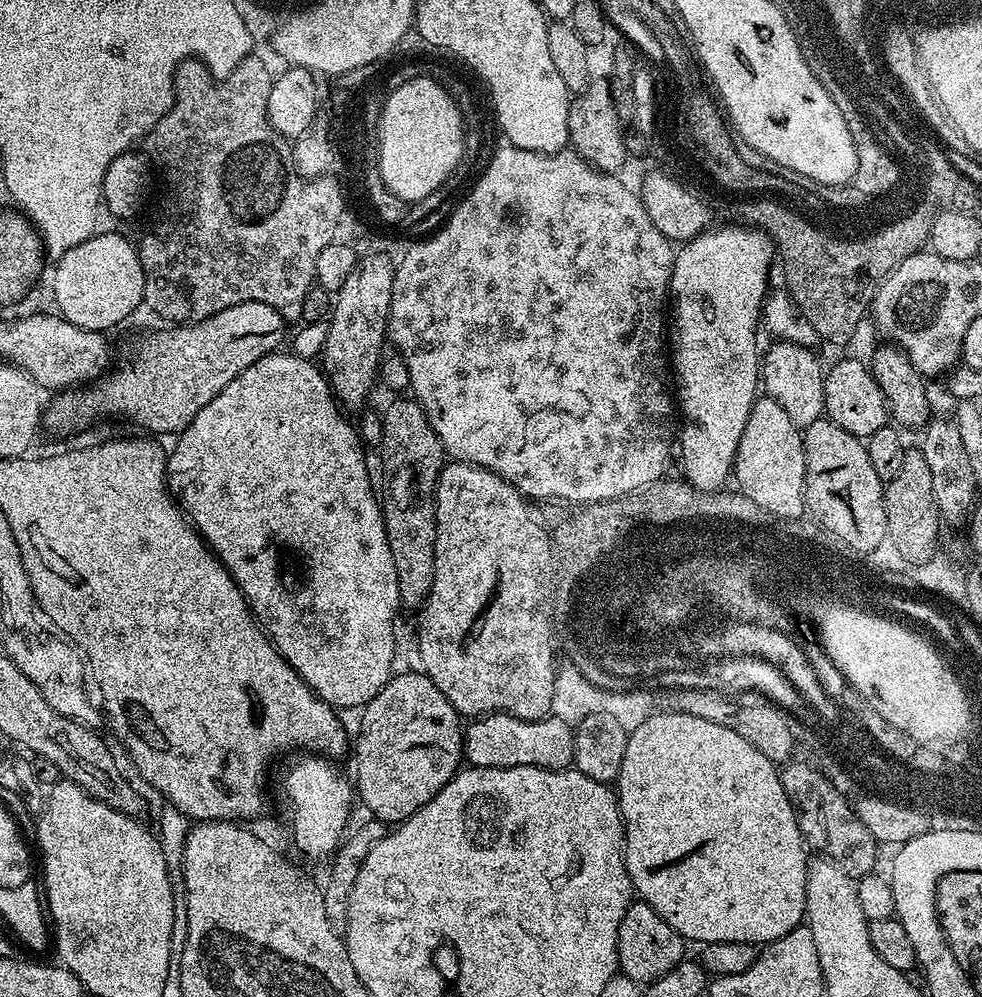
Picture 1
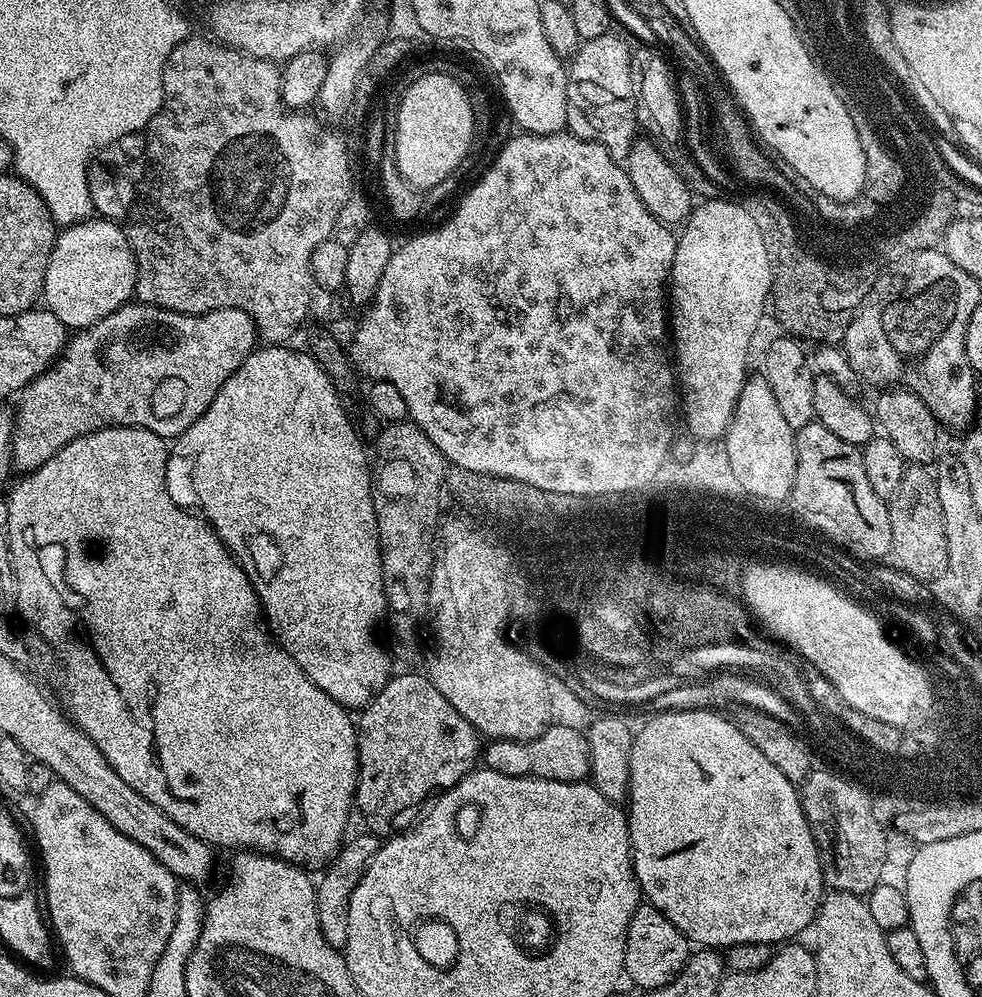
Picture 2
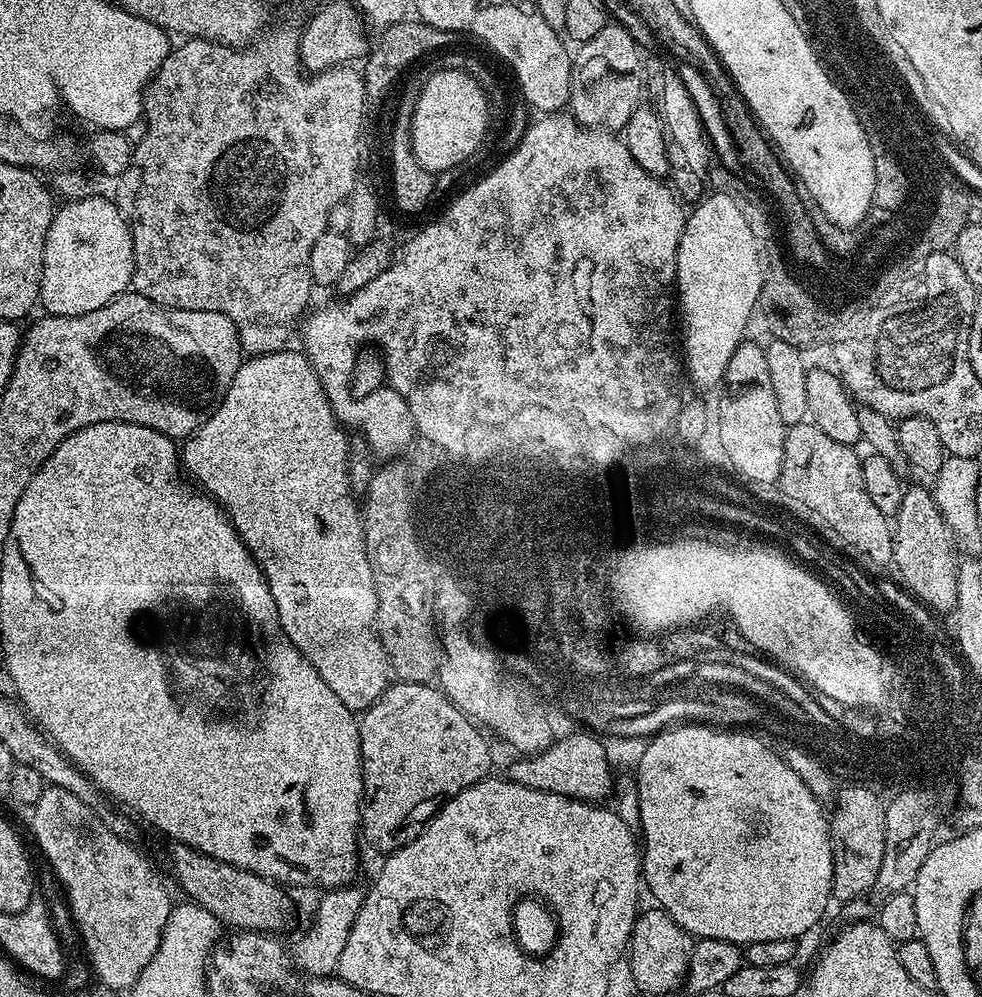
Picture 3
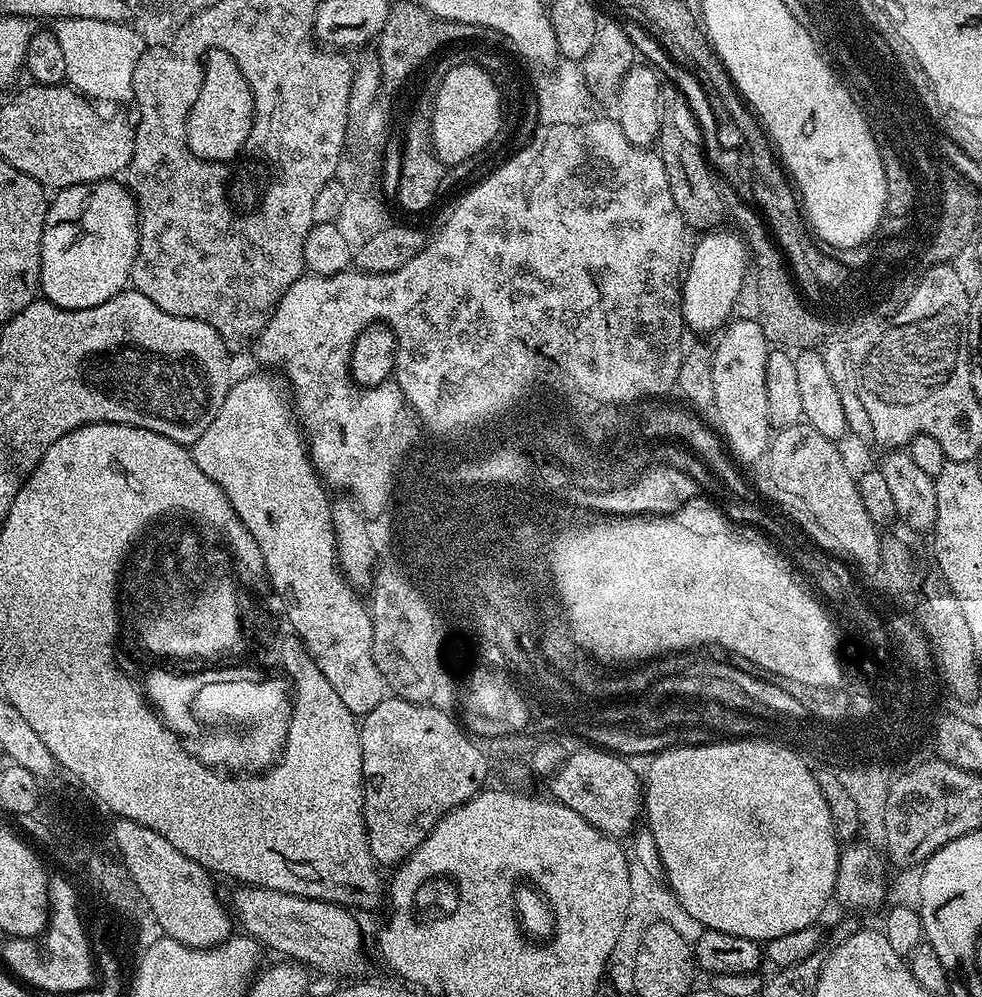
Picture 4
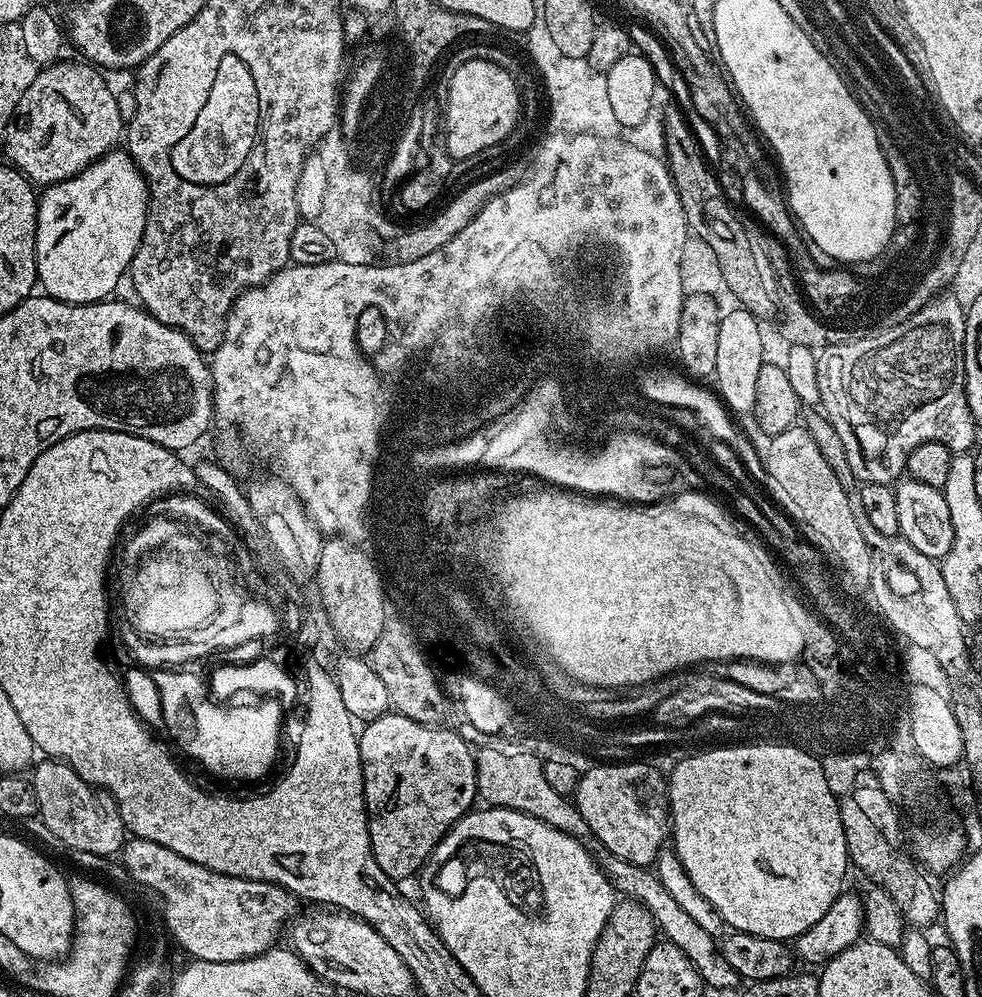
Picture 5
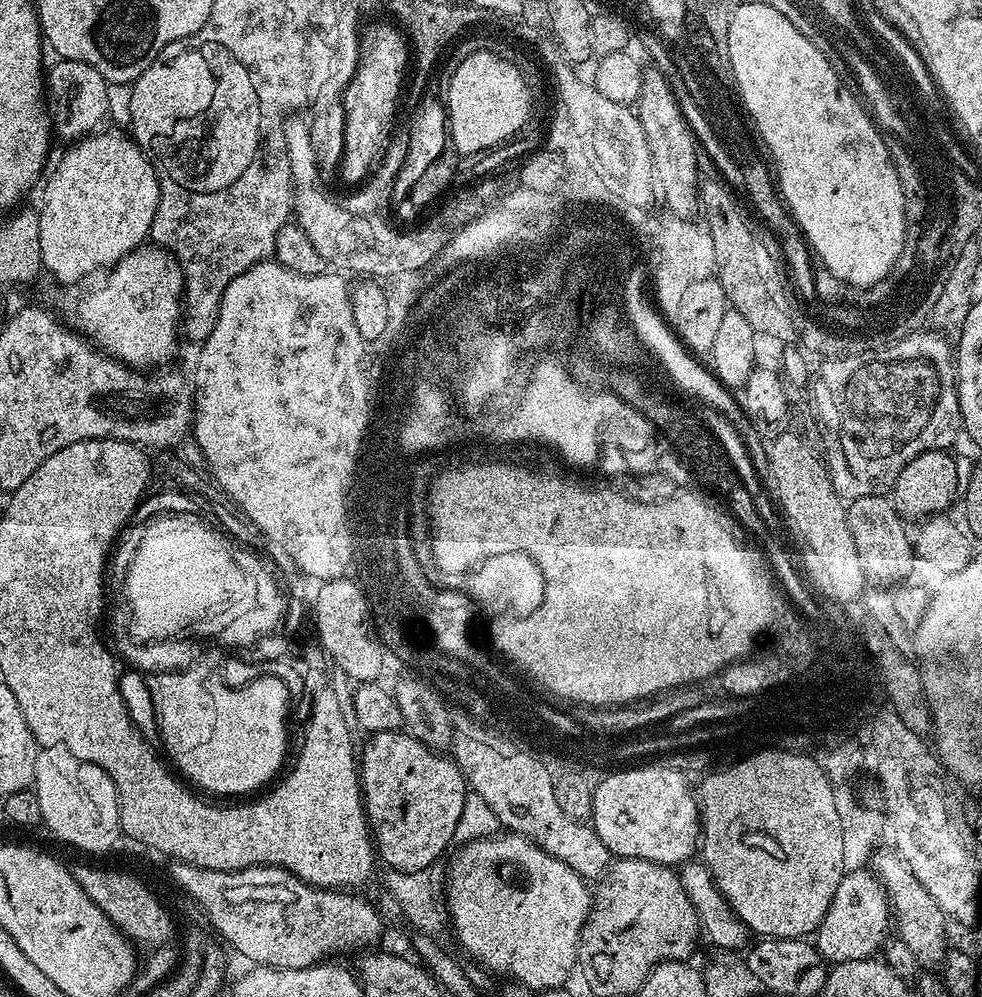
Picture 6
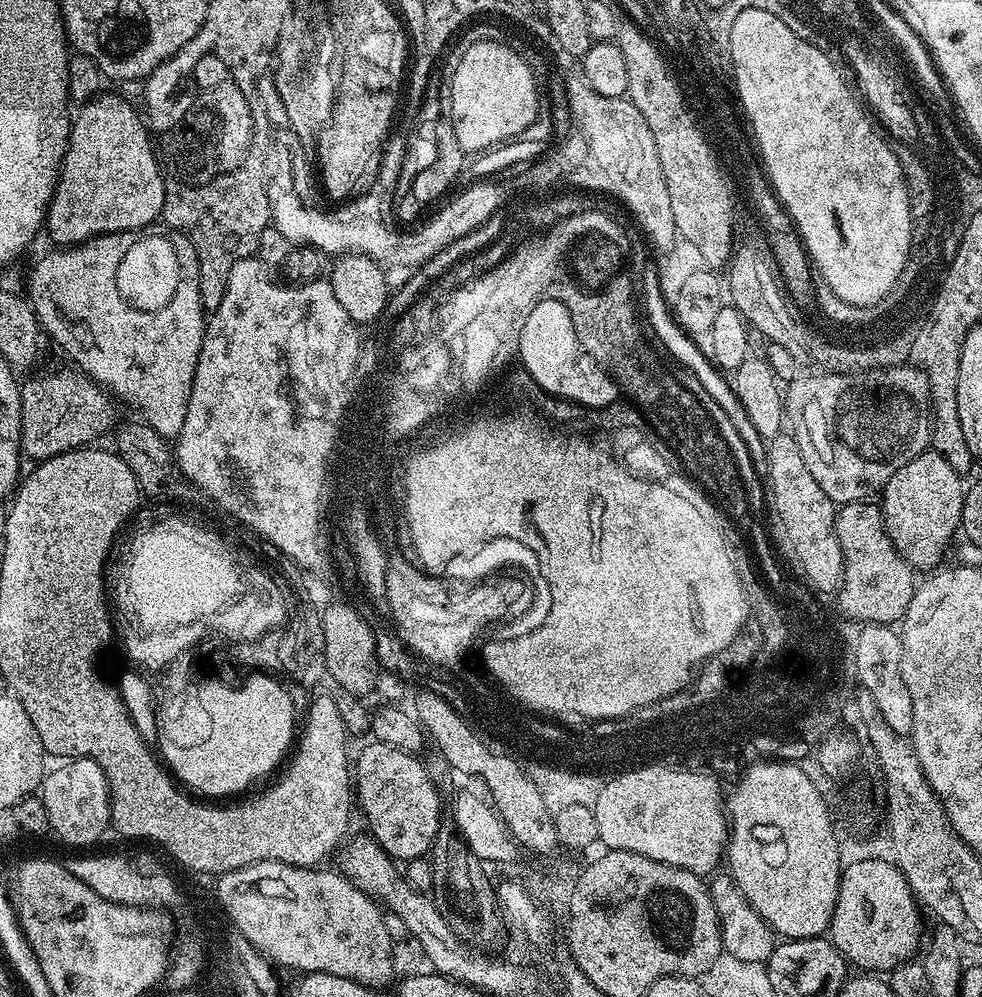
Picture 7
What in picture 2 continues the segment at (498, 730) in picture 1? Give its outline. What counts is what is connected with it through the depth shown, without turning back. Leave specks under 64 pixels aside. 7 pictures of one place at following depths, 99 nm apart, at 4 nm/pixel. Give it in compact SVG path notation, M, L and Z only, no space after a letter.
M550 725L542 735L533 740L493 739L491 742L485 743L482 748L483 767L498 770L498 774L510 774L511 776L537 776L558 782L587 781L589 779L588 766L590 762L588 738L579 727L571 729L568 726Z

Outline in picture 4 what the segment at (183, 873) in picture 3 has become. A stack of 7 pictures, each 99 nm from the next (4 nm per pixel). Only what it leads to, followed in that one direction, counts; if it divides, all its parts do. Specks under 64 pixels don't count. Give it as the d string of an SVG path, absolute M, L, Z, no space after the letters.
M237 887L230 900L230 908L247 935L260 941L265 949L273 948L281 957L297 960L317 973L329 972L332 976L360 978L367 970L364 961L364 936L353 913L339 904L325 900L311 900L275 892L269 888Z

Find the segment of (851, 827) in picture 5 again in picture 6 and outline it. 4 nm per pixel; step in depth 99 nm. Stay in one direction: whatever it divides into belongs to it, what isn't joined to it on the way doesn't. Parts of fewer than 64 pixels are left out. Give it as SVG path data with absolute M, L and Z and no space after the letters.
M884 846L871 853L870 871L872 875L878 877L884 893L888 896L888 907L892 909L894 917L895 935L902 942L906 942L906 946L910 946L921 969L939 969L950 951L950 945L948 945L950 920L945 916L942 908L934 902L929 891L914 878L904 859L891 847Z

